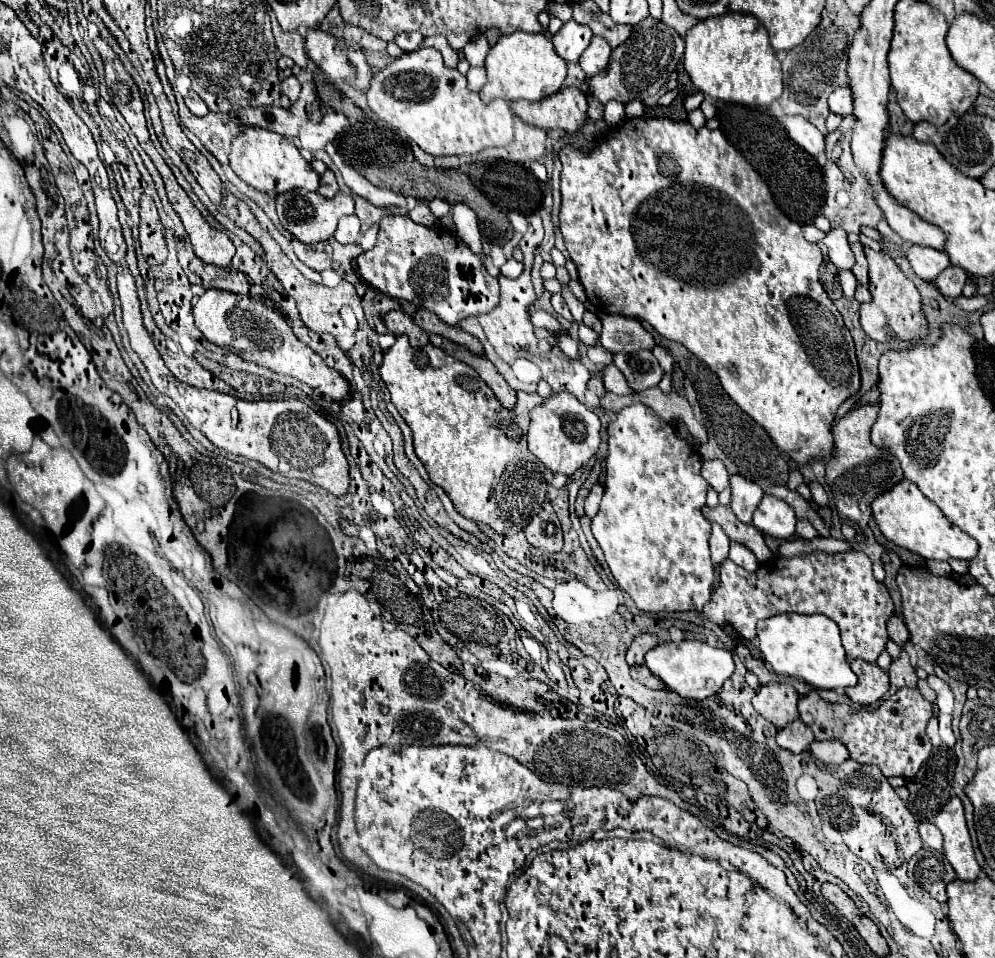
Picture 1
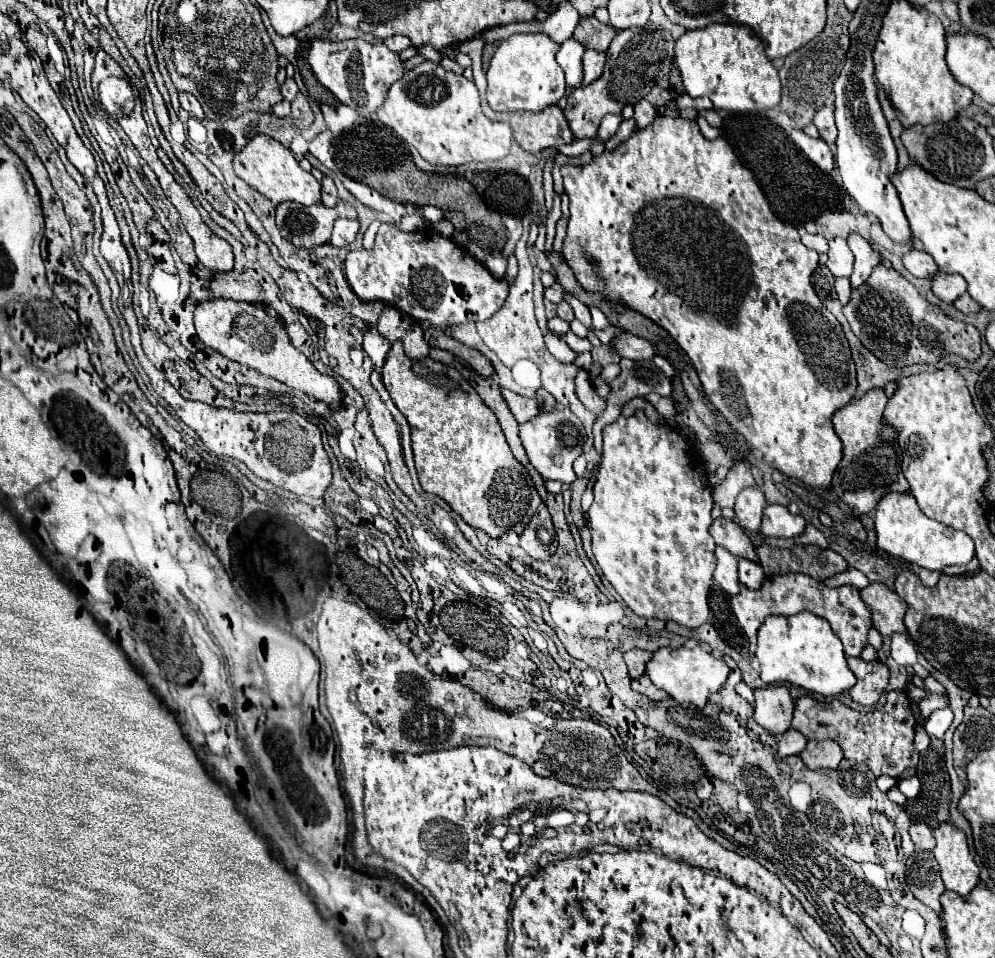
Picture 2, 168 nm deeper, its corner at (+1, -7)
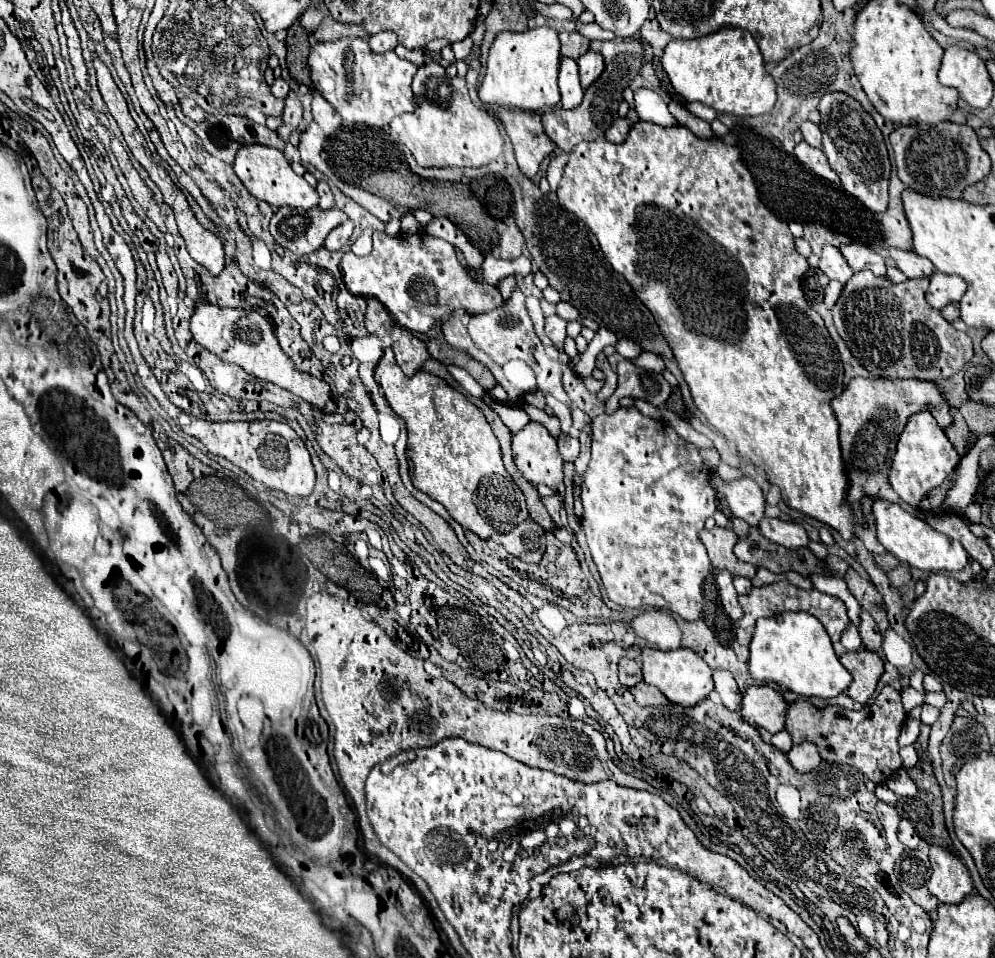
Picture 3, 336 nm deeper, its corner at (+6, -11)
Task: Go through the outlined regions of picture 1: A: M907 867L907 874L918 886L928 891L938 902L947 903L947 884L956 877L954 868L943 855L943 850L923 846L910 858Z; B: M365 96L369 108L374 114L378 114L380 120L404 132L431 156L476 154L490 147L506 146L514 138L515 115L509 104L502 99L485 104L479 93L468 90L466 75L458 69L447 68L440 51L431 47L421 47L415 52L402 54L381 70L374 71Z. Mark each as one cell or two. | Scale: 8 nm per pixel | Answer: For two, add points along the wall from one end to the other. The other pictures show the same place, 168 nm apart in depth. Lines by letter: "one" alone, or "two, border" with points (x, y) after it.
A: one
B: one

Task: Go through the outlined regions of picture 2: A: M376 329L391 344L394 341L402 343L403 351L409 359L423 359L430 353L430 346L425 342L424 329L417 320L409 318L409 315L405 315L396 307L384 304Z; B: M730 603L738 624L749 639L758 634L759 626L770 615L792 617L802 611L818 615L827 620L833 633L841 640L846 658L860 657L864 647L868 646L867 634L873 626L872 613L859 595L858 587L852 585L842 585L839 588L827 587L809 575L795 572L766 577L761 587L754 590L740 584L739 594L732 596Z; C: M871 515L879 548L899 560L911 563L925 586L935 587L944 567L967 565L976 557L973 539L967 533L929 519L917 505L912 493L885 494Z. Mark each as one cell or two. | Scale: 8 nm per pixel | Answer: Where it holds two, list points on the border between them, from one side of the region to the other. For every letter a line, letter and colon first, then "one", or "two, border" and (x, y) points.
A: one
B: one
C: two, border (914, 567), (921, 566), (941, 572)

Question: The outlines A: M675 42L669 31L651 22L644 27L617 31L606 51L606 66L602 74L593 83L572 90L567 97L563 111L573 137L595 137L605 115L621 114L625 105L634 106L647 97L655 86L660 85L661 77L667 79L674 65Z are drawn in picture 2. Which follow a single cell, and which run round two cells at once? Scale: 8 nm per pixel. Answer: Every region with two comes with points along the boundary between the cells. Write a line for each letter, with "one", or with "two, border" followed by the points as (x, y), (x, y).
A: one

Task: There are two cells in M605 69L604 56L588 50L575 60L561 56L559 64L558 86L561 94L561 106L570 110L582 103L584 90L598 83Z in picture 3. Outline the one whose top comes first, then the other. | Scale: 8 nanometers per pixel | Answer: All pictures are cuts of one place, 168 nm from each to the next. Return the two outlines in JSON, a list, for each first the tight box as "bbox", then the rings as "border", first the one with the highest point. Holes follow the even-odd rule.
[{"bbox":[577,50,605,89],"border":[[[588,50],[577,59],[581,86],[586,89],[589,85],[598,83],[605,69],[604,56]]]},{"bbox":[557,56,585,110],"border":[[[561,56],[557,81],[562,108],[570,110],[582,103],[585,89],[581,86],[579,79],[577,60],[568,56]]]}]

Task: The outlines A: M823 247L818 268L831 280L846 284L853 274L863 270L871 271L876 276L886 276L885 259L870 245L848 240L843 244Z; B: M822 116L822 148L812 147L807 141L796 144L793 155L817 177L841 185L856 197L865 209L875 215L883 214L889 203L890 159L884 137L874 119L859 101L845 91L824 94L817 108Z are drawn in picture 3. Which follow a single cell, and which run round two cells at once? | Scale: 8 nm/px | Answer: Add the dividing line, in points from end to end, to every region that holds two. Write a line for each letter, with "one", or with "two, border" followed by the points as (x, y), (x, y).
A: two, border (838, 245), (841, 255), (853, 273)
B: two, border (821, 148), (828, 165), (837, 174), (839, 182)

